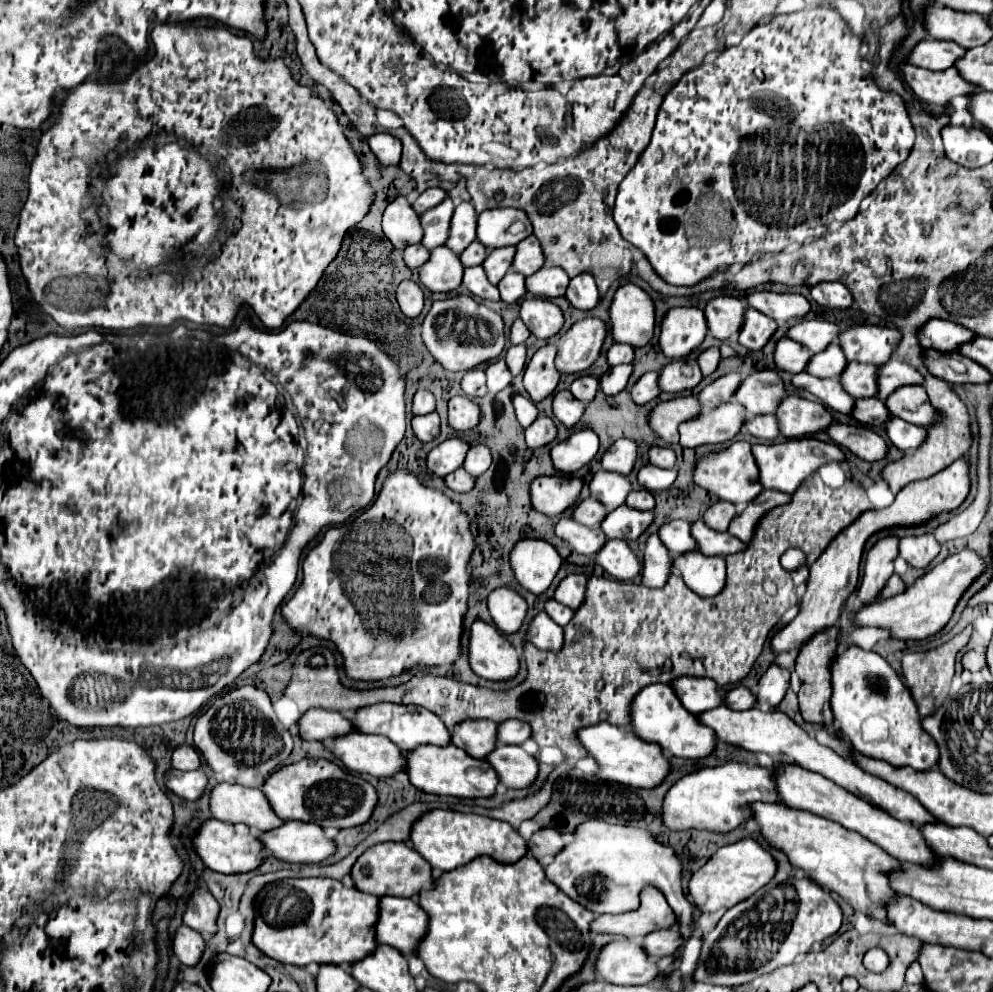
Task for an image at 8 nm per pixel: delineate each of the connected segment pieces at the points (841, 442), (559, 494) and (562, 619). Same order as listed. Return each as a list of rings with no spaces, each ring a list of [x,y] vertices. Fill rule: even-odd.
[[[834,423],[834,427],[828,427],[828,435],[838,447],[846,447],[864,461],[882,461],[888,455],[886,439],[862,425]]]
[[[568,475],[538,477],[536,481],[532,481],[530,487],[532,507],[544,515],[552,517],[560,515],[576,503],[582,487],[584,479],[580,477],[568,477]]]
[[[550,599],[548,603],[546,603],[546,613],[558,623],[558,625],[568,625],[570,623],[570,619],[574,617],[574,611],[570,609],[570,607],[564,607],[562,603],[558,603],[558,601],[554,601],[554,599]]]

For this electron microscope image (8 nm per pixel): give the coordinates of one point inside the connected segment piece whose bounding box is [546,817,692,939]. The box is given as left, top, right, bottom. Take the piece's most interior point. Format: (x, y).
(606, 866)

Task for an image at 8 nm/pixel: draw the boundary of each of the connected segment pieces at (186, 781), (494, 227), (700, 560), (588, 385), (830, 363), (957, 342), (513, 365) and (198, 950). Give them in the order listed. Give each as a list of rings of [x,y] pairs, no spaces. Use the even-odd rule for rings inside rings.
[[[188,771],[188,773],[172,773],[168,777],[168,789],[180,795],[186,801],[196,801],[202,797],[206,789],[206,775],[202,771]]]
[[[498,207],[498,209],[488,209],[488,211],[480,213],[480,217],[478,217],[478,241],[482,241],[490,249],[518,245],[530,233],[532,233],[532,225],[530,225],[526,213],[520,209]],[[516,221],[524,221],[526,231],[522,231],[518,235],[510,235],[508,227]]]
[[[690,551],[674,559],[674,567],[682,573],[684,583],[700,597],[714,597],[726,585],[724,557],[708,557],[700,551]]]
[[[582,375],[570,385],[570,391],[576,399],[590,403],[596,397],[596,391],[598,391],[598,379],[592,377],[592,375]]]
[[[832,343],[828,351],[822,351],[820,355],[812,357],[812,363],[808,363],[808,373],[820,377],[820,379],[830,379],[830,377],[840,377],[846,369],[848,361],[838,345]]]
[[[930,319],[920,331],[918,339],[924,349],[936,349],[942,353],[956,353],[964,343],[970,343],[976,339],[976,333],[952,323],[952,321],[940,321],[940,319]]]
[[[512,345],[506,351],[506,365],[512,375],[518,375],[524,369],[526,363],[526,347],[524,345]]]
[[[182,925],[174,937],[174,953],[178,955],[178,959],[188,965],[194,967],[198,965],[200,957],[204,955],[206,949],[206,941],[202,939],[202,935],[186,925]]]

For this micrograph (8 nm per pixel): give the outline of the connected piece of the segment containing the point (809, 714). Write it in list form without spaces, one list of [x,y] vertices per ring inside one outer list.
[[[828,627],[824,631],[818,631],[812,639],[808,639],[800,655],[796,659],[796,673],[802,679],[802,689],[798,693],[800,701],[800,713],[802,719],[808,723],[824,723],[832,725],[832,709],[830,709],[830,697],[832,697],[832,687],[830,687],[830,665],[836,659],[836,627]]]

